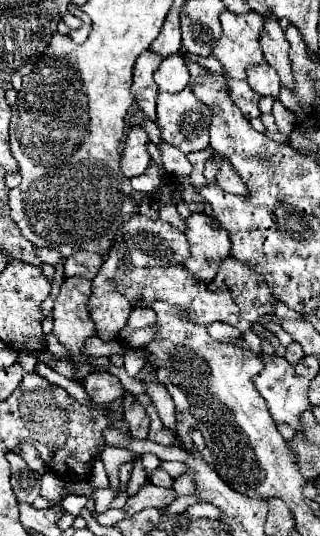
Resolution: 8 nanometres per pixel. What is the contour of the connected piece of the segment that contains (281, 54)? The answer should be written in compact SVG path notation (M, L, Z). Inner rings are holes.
M266 16L264 18L264 30L262 30L262 52L264 52L264 60L278 72L282 86L286 88L294 88L294 78L292 78L292 70L290 70L290 60L288 60L288 42L284 36L284 30L280 28L278 20Z

